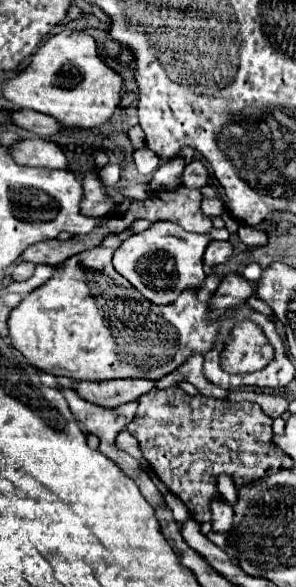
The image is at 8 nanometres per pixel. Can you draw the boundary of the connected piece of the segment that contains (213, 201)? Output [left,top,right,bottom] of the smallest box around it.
[201,198,225,216]

